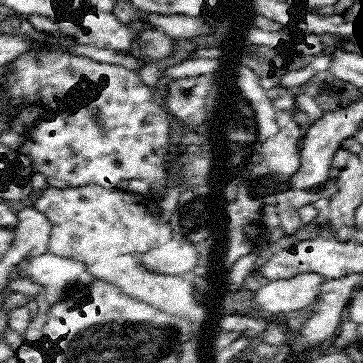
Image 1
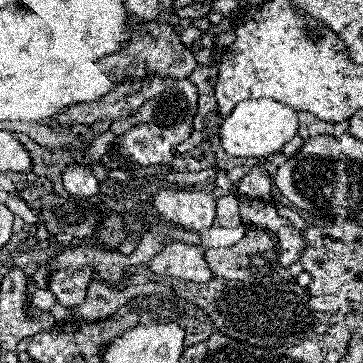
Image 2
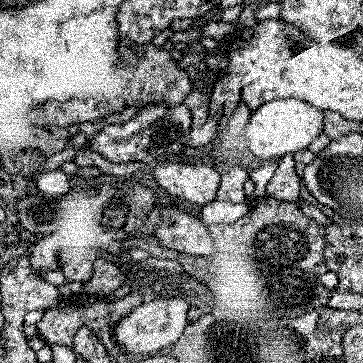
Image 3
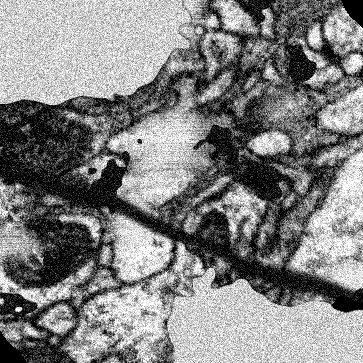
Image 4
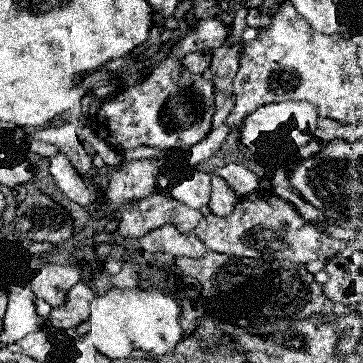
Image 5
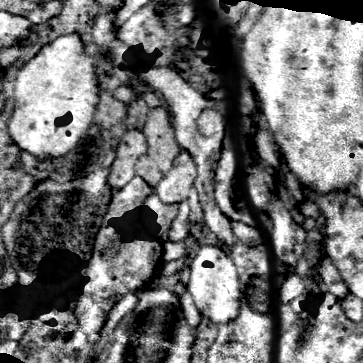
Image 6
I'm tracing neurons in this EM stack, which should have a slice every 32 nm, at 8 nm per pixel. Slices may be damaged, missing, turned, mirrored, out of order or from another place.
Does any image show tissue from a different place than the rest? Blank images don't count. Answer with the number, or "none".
1

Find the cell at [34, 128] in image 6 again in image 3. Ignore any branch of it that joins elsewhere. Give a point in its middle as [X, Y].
[153, 326]

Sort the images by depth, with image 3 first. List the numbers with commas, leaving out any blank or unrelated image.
3, 2, 4, 5, 6

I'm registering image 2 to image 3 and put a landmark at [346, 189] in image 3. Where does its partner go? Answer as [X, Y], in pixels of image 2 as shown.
[319, 188]

